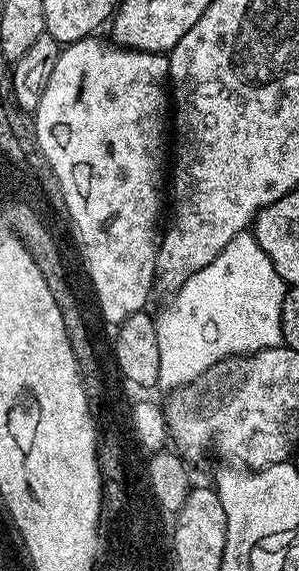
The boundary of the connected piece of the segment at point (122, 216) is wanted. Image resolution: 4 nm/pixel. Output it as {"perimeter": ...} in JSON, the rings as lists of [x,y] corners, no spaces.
{"perimeter":[[[90,36],[79,40],[78,42],[68,43],[62,49],[61,55],[59,56],[59,64],[55,64],[55,72],[51,72],[51,80],[47,83],[47,88],[43,92],[43,100],[39,100],[39,108],[37,109],[35,115],[36,121],[36,134],[38,136],[38,148],[43,152],[43,156],[46,157],[47,164],[54,169],[55,176],[58,177],[59,186],[62,188],[63,200],[65,201],[65,210],[69,218],[73,221],[73,226],[77,229],[77,234],[81,237],[81,254],[85,257],[85,266],[89,269],[89,282],[88,285],[94,292],[94,296],[97,298],[97,306],[101,310],[101,316],[106,323],[111,324],[120,324],[123,320],[127,320],[127,316],[132,314],[142,313],[146,309],[145,306],[151,299],[153,294],[153,277],[155,276],[155,260],[157,259],[157,247],[159,245],[159,226],[157,230],[157,221],[161,218],[161,185],[166,185],[167,182],[167,158],[165,162],[165,129],[170,129],[171,126],[171,90],[170,90],[170,81],[169,81],[169,60],[165,54],[152,54],[146,50],[127,50],[116,44],[110,44],[108,41],[100,42],[100,37]]]}

